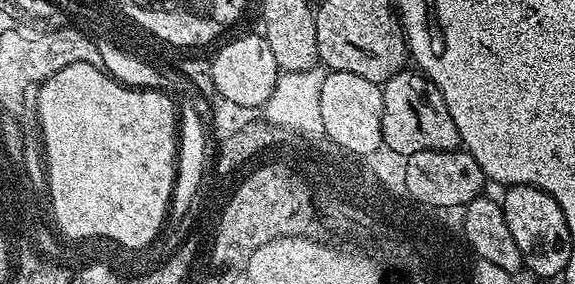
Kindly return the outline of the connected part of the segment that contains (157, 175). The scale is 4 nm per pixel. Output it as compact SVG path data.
M72 63L56 72L52 77L37 87L36 105L38 108L38 122L42 125L44 144L46 145L46 180L48 183L48 206L54 209L54 218L58 221L58 230L62 234L111 234L121 236L122 242L127 245L140 246L146 242L146 237L154 234L154 226L158 217L161 217L165 198L170 190L166 183L166 169L170 167L172 157L172 120L171 110L176 107L175 100L166 94L161 94L161 89L135 89L121 82L115 81L106 70L94 70L91 64Z

